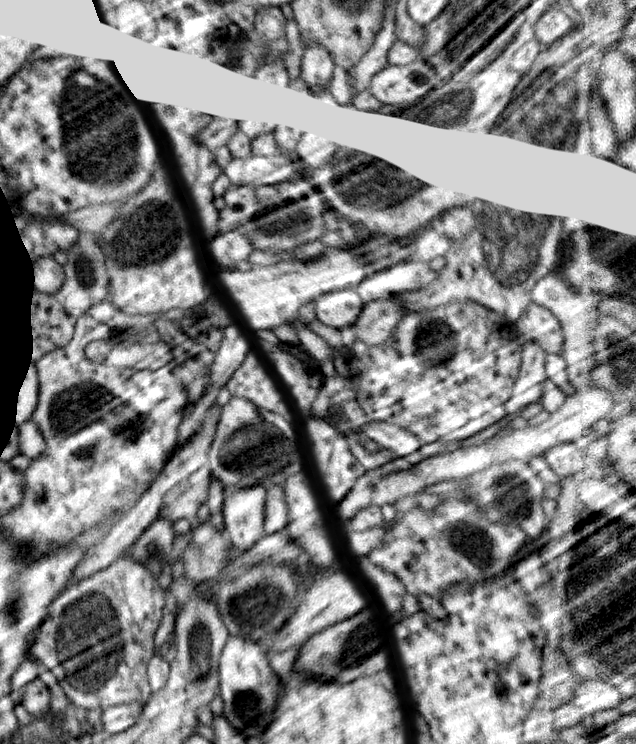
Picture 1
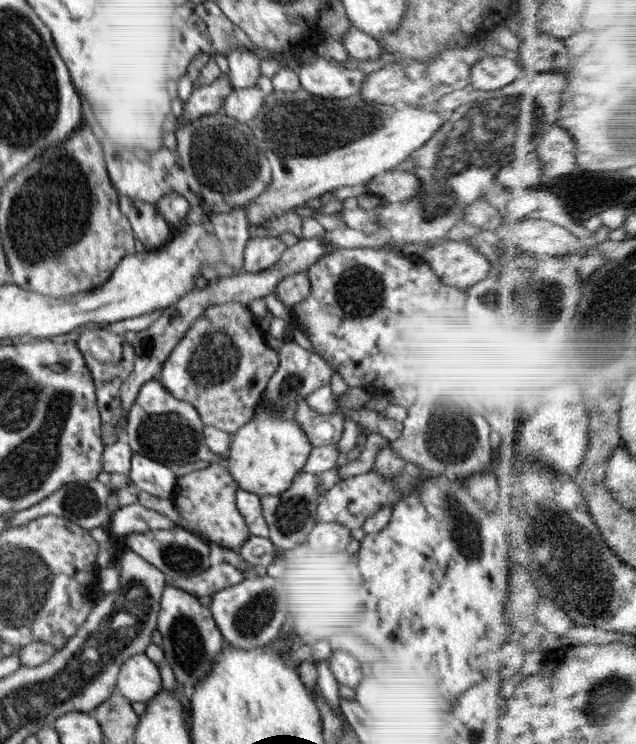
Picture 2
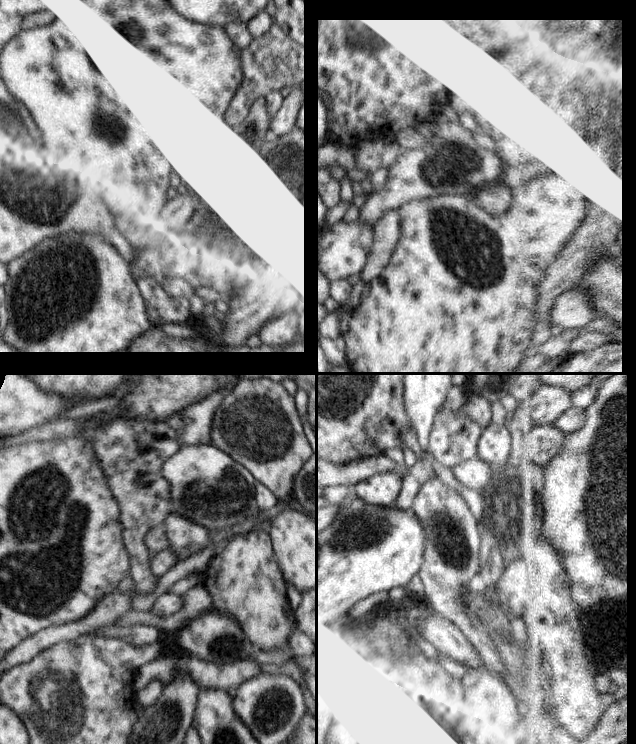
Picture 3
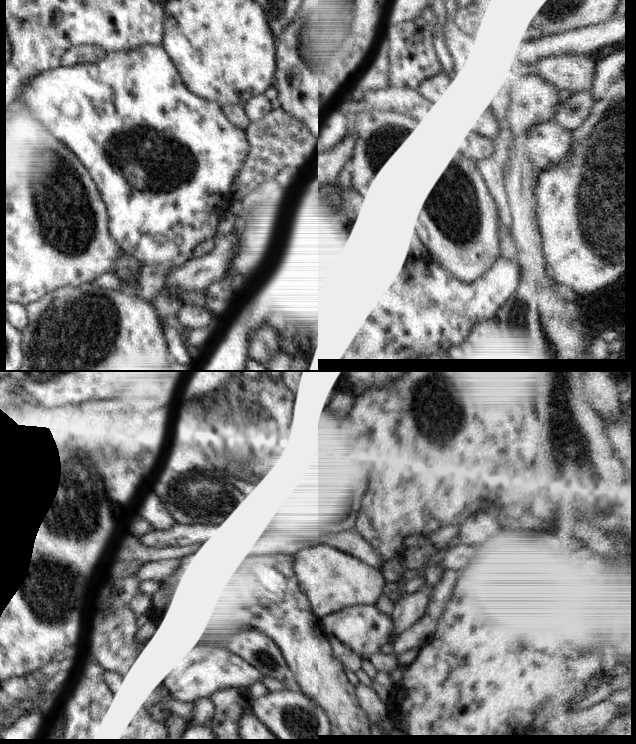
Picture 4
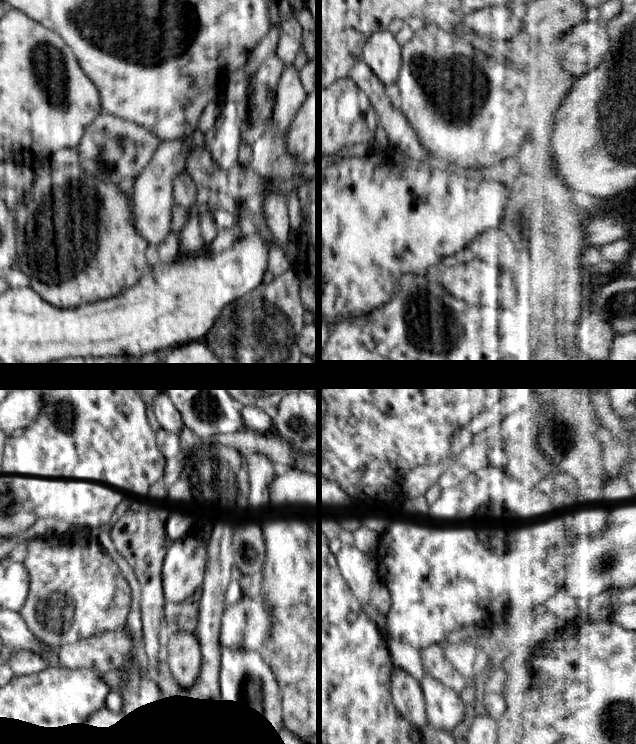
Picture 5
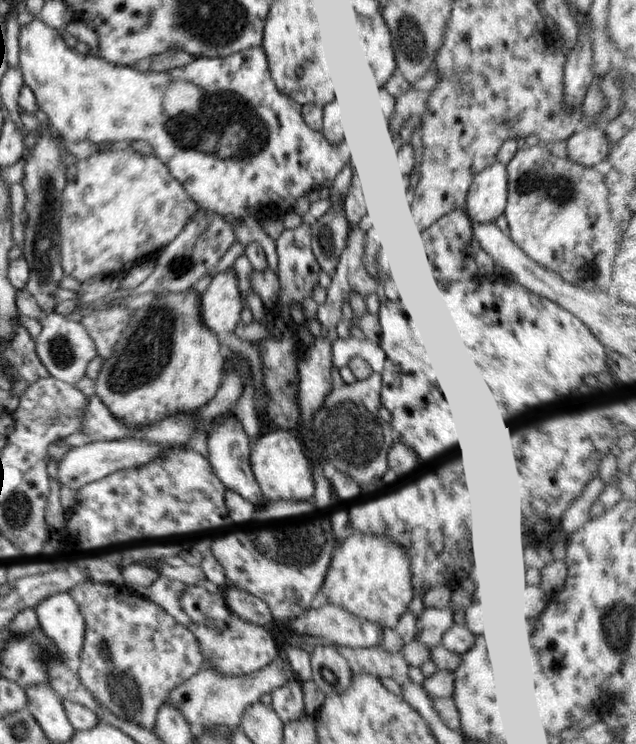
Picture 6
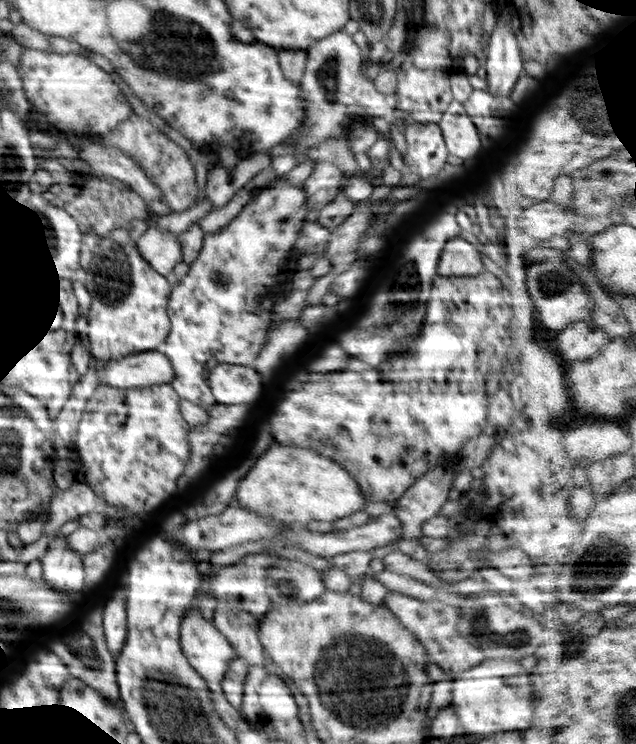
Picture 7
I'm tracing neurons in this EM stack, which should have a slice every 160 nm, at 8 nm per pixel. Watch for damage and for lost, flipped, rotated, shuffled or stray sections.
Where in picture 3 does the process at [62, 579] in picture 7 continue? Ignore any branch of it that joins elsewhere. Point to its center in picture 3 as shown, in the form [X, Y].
[10, 731]

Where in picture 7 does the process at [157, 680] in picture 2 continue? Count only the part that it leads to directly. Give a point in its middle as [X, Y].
[207, 650]

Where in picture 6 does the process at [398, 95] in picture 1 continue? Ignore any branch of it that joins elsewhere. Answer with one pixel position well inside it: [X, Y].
[487, 198]

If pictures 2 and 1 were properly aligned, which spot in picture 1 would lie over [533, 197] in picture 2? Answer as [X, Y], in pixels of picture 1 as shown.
[598, 264]

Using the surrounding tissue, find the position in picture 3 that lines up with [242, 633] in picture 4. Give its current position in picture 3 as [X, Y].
[221, 631]

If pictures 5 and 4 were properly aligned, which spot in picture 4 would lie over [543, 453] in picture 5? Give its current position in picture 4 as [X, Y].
[584, 515]

